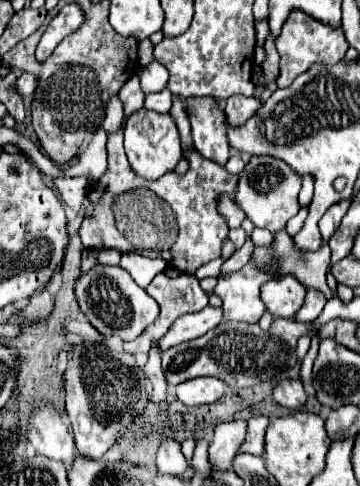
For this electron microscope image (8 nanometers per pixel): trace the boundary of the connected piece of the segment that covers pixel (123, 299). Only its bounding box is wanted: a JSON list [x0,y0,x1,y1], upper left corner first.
[76,263,158,341]

